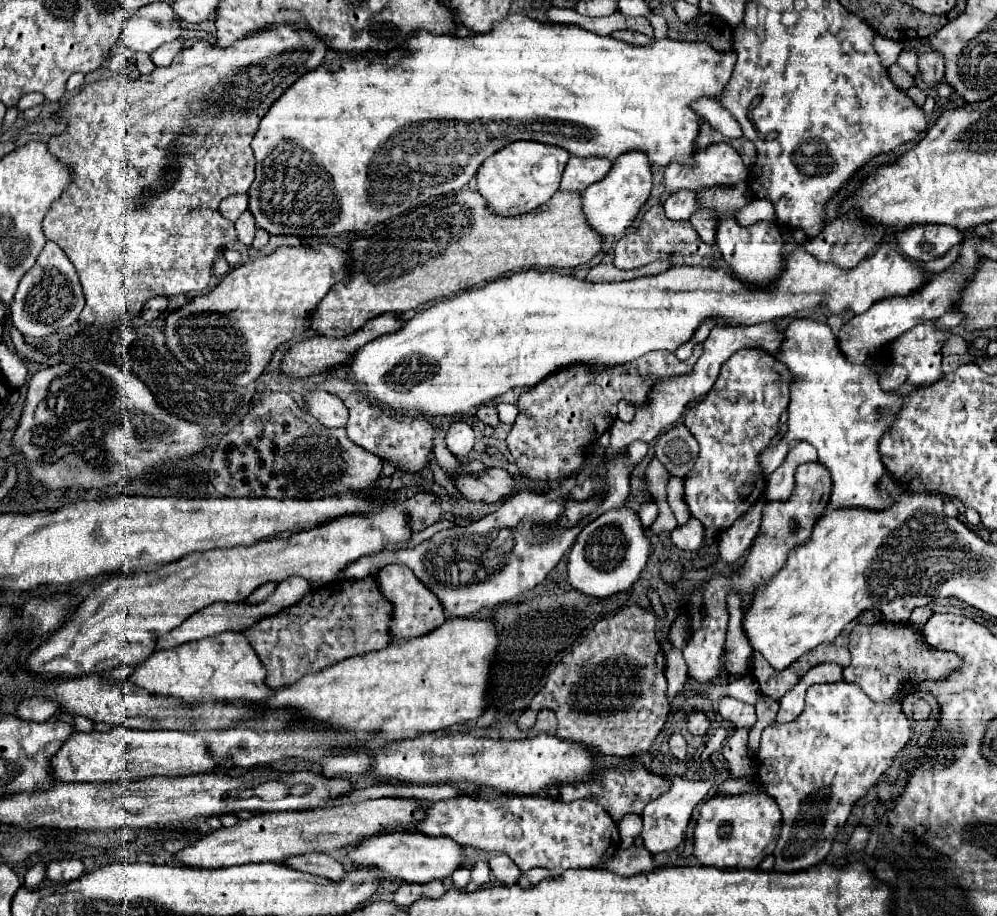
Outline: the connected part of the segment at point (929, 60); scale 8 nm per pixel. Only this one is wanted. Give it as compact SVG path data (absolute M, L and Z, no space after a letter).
M921 49L917 55L919 55L919 71L921 71L923 83L927 83L927 85L939 83L945 73L943 55L937 53L935 49Z

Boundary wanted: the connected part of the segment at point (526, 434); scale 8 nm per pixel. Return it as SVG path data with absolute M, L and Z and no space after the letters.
M701 345L693 349L691 359L685 362L673 355L675 361L669 361L667 369L649 377L639 377L631 369L621 375L623 367L611 369L609 373L557 373L557 377L549 377L549 381L541 381L541 385L525 391L517 403L517 421L507 436L519 471L529 479L541 481L557 481L577 473L585 465L583 449L595 443L613 425L617 419L617 403L621 399L633 403L635 407L645 405L651 387L657 381L687 373L699 355Z

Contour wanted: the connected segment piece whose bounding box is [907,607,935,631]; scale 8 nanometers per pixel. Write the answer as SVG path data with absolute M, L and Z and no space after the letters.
M919 607L919 609L915 609L913 613L911 613L911 617L909 617L909 627L915 627L915 629L923 629L925 627L925 623L931 619L931 615L933 615L935 611L931 609L931 607Z

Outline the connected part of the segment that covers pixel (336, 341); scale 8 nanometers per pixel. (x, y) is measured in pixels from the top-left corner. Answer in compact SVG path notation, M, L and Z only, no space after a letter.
M383 313L381 317L375 317L373 321L367 321L365 327L361 327L357 333L351 333L351 335L345 335L345 337L325 337L325 335L313 335L313 337L307 337L299 343L295 343L289 353L285 355L283 359L283 365L281 365L281 371L285 375L291 375L291 377L297 377L297 379L303 379L303 377L309 377L309 375L315 375L315 373L323 373L335 365L345 365L349 363L349 359L363 347L367 345L369 341L373 341L375 337L381 337L381 335L387 335L387 333L395 333L403 327L403 315L397 315L397 313Z

